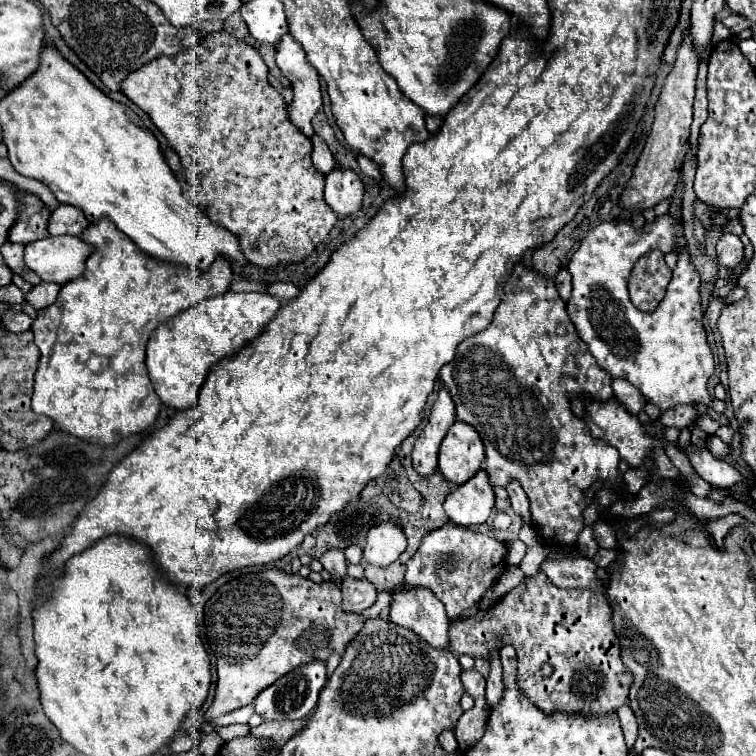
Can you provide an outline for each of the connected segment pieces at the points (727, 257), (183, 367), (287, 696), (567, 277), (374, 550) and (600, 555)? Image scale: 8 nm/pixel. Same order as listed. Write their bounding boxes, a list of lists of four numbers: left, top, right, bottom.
[[716,233,744,269],[146,293,280,409],[254,661,326,721],[554,268,572,303],[362,523,406,567],[594,549,616,567]]

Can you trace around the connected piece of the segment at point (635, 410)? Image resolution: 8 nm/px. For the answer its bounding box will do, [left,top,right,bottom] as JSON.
[612,379,646,415]

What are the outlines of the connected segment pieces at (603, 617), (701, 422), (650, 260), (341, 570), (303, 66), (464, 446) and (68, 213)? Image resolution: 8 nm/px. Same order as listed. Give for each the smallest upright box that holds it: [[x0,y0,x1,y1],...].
[[450,573,632,717],[697,414,720,435],[628,249,672,313],[320,549,346,577],[276,35,322,131],[438,421,484,485],[48,205,88,235]]

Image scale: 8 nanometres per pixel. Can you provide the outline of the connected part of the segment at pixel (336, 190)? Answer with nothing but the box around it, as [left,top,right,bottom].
[324,169,364,219]

